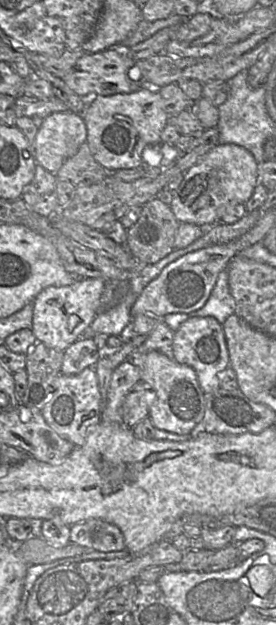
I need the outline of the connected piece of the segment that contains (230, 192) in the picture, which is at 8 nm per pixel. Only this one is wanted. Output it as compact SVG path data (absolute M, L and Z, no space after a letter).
M217 144L201 157L183 174L183 180L175 192L172 192L170 209L180 223L192 223L205 230L218 222L219 209L230 204L245 204L252 196L259 183L259 165L253 154L236 144Z

